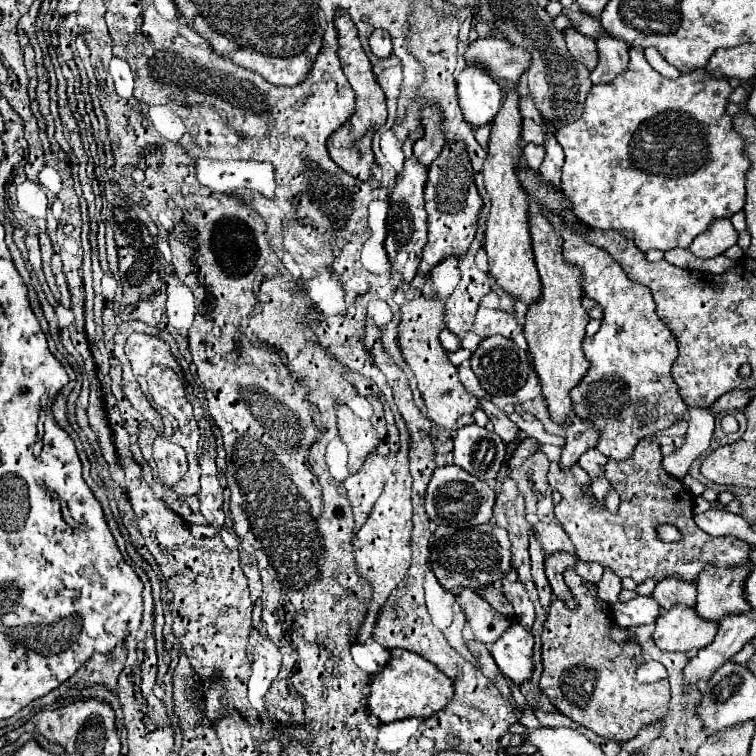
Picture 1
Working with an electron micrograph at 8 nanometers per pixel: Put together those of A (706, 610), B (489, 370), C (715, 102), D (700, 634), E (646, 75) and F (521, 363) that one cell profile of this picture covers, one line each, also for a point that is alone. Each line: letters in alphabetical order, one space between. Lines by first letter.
A
B F
C E
D

